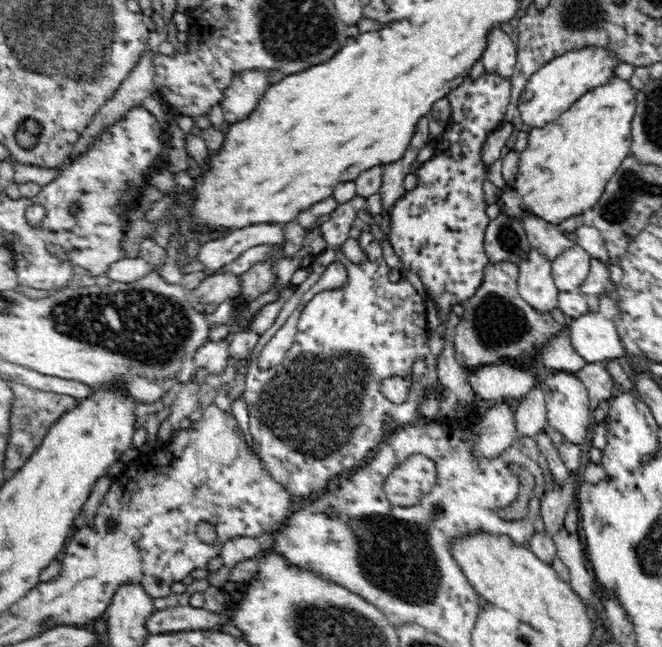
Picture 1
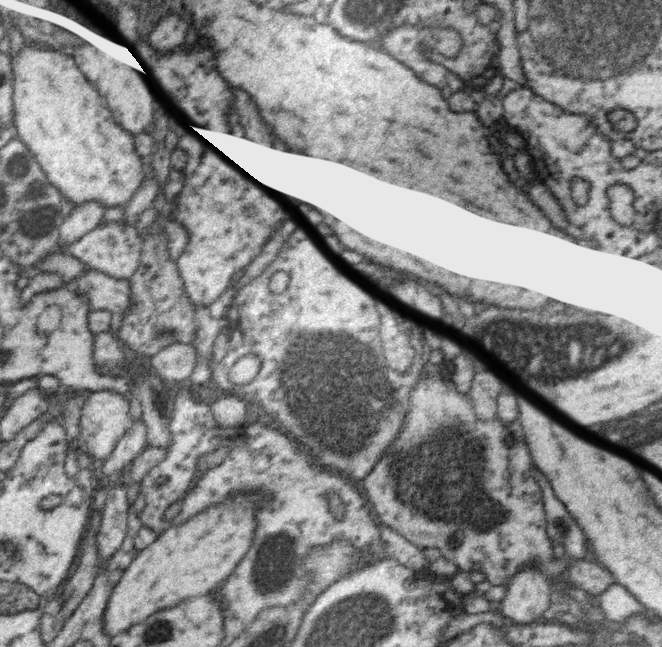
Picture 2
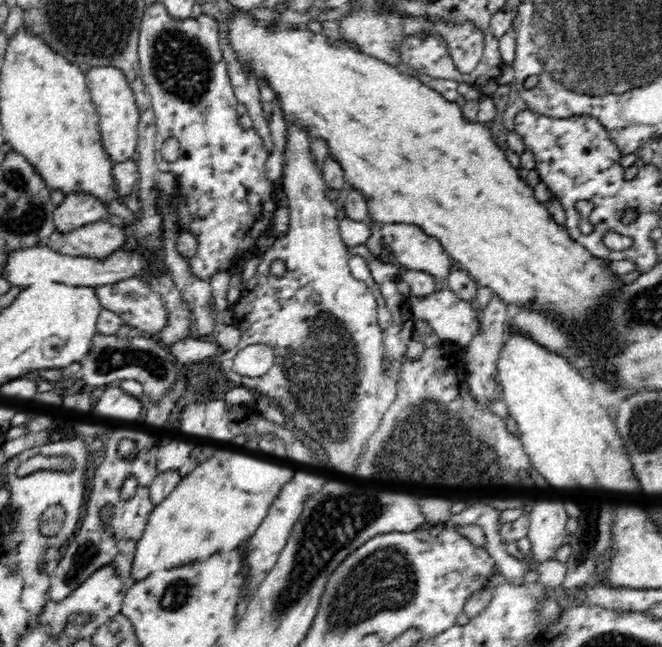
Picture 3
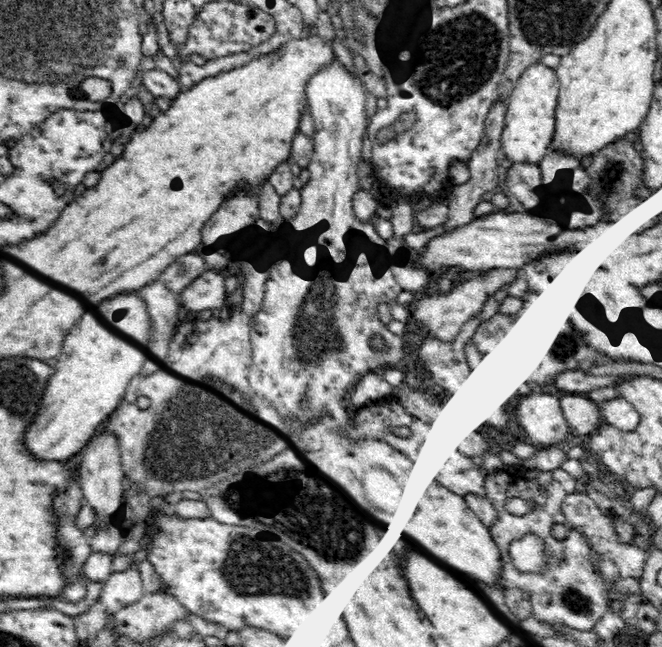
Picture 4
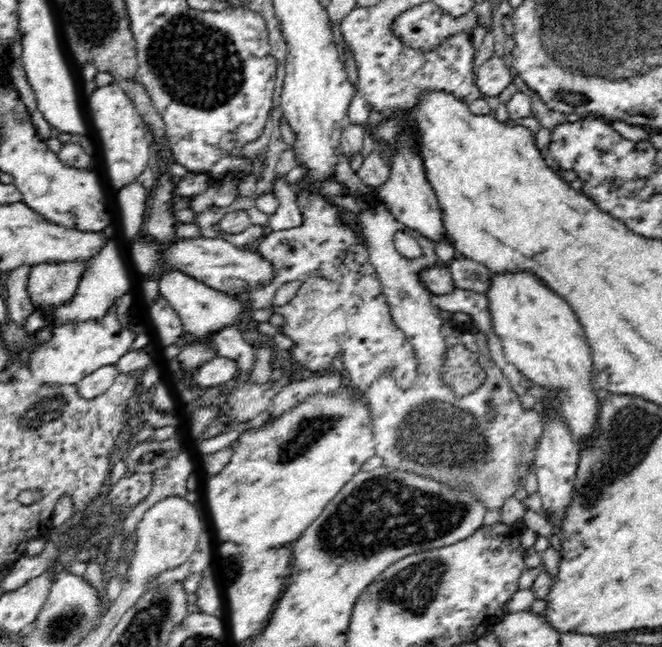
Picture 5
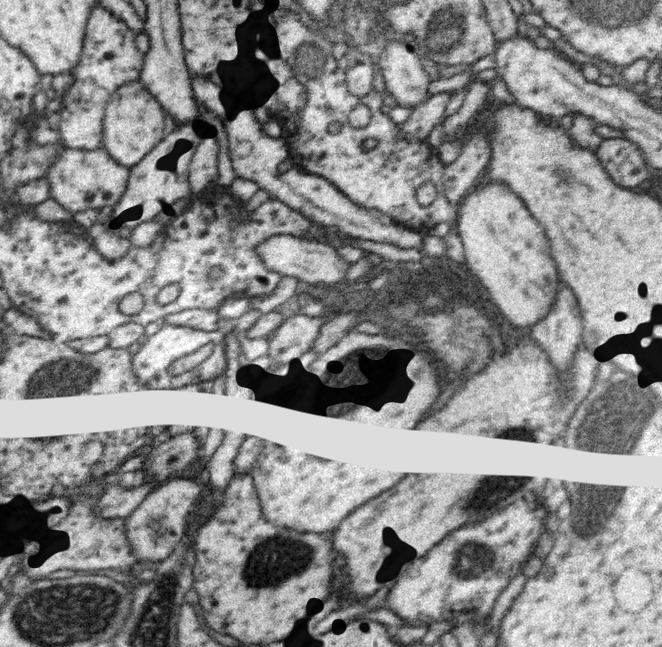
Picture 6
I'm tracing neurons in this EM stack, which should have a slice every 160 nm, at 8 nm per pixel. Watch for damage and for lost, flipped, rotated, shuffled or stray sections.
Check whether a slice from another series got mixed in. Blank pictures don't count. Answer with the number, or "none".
none

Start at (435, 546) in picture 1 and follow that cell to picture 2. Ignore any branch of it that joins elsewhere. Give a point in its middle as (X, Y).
(273, 574)

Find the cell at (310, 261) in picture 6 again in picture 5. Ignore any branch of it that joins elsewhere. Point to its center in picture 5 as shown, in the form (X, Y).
(233, 270)

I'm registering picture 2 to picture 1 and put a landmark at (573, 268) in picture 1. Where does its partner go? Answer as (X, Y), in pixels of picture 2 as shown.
(75, 283)

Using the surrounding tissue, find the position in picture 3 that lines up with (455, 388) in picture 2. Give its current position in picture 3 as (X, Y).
(442, 407)

